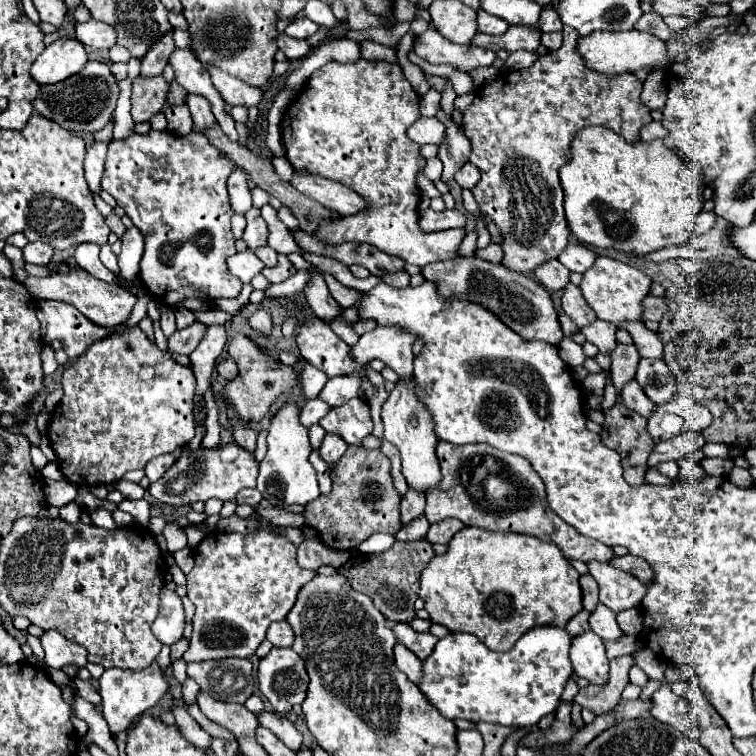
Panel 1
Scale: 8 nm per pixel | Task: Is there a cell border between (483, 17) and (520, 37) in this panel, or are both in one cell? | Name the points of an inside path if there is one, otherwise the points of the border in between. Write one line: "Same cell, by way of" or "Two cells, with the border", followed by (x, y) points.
Two cells, with the border (478, 33), (499, 36), (504, 34), (504, 32), (508, 30), (509, 25)

